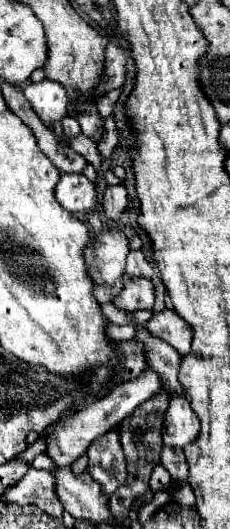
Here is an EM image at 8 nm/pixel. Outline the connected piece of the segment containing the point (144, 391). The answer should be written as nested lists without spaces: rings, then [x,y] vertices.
[[[148,368],[146,372],[142,372],[138,378],[132,378],[128,382],[122,382],[120,386],[114,386],[106,398],[102,398],[98,402],[92,402],[86,408],[78,410],[74,414],[74,418],[70,418],[70,420],[60,420],[56,424],[56,428],[52,428],[48,432],[46,454],[52,458],[54,464],[58,464],[58,466],[70,466],[78,456],[82,456],[88,450],[88,446],[98,436],[106,434],[116,424],[120,424],[126,416],[130,416],[134,412],[136,406],[140,406],[142,402],[150,400],[154,396],[154,392],[158,392],[158,390],[166,390],[166,386],[164,386],[162,378],[152,368]]]

